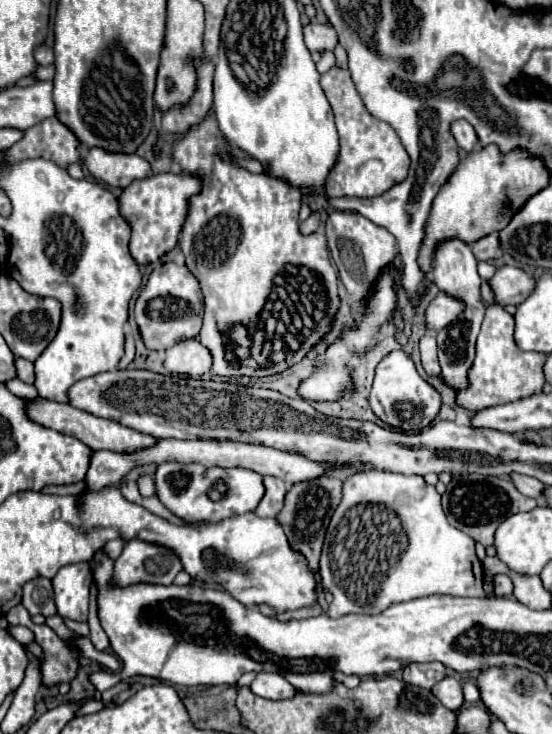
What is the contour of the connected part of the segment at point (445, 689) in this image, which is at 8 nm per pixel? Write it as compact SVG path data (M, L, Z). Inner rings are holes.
M445 677L443 681L433 685L433 695L449 709L459 711L463 707L463 693L461 693L461 681L455 677Z

